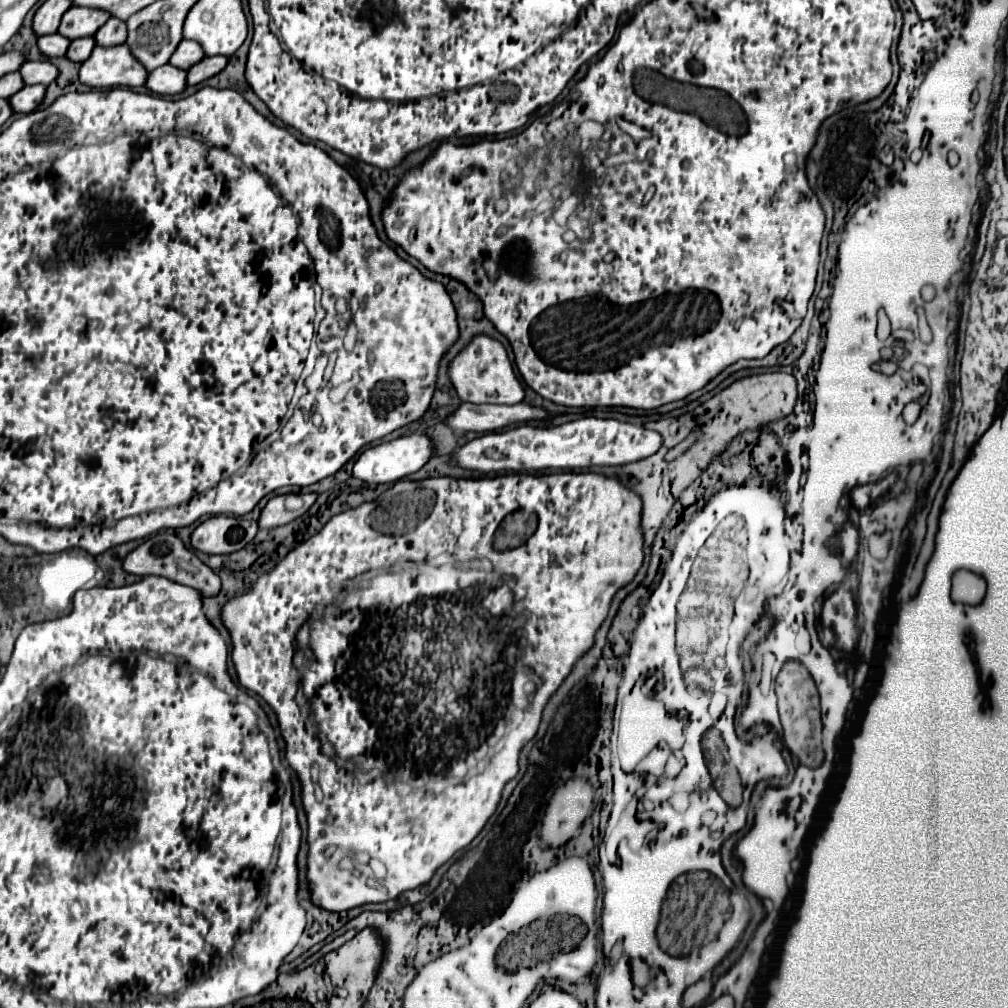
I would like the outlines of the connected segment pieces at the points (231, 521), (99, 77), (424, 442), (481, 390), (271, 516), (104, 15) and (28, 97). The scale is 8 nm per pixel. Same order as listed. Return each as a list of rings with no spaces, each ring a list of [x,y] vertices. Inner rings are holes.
[[[214,516],[190,534],[190,544],[206,554],[230,554],[244,548],[256,536],[256,530],[254,520]]]
[[[126,44],[110,48],[96,46],[78,72],[80,82],[90,88],[136,88],[146,82],[146,76],[146,70],[138,60],[134,60]]]
[[[416,432],[412,436],[402,436],[402,438],[396,438],[392,442],[382,442],[378,446],[372,446],[372,448],[366,448],[358,460],[354,462],[354,478],[358,480],[364,480],[368,484],[382,484],[382,482],[398,482],[402,478],[406,478],[408,474],[414,474],[418,472],[426,462],[428,458],[432,456],[432,442],[428,440],[428,436]]]
[[[476,334],[460,350],[460,354],[448,364],[450,382],[462,402],[474,404],[518,404],[524,398],[524,390],[514,376],[506,348],[486,334]]]
[[[304,494],[302,496],[304,500],[304,506],[300,510],[294,510],[294,512],[288,512],[284,508],[284,496],[274,496],[266,502],[266,506],[262,508],[260,512],[260,518],[258,518],[258,528],[264,530],[264,528],[278,528],[278,526],[284,526],[292,520],[296,520],[298,516],[302,516],[316,500],[316,494]]]
[[[70,6],[60,22],[58,34],[66,36],[68,40],[74,38],[84,38],[84,36],[94,36],[96,30],[110,18],[108,12],[96,10],[96,8],[80,8],[80,6]]]
[[[34,84],[34,86],[24,86],[22,90],[18,90],[14,96],[8,98],[8,104],[14,112],[18,114],[28,114],[32,112],[44,98],[46,86],[42,84]]]

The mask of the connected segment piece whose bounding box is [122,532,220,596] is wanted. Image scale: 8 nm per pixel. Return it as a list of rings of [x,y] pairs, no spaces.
[[[160,532],[160,534],[150,536],[148,540],[144,540],[136,550],[132,550],[124,558],[122,568],[124,568],[124,572],[134,574],[134,576],[148,576],[148,574],[164,576],[178,584],[200,590],[202,596],[216,596],[220,592],[220,578],[206,564],[202,564],[198,560],[198,556],[194,552],[190,552],[176,534],[170,534],[170,532]]]

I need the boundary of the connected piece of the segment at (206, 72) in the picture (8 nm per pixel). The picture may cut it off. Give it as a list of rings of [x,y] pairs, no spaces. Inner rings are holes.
[[[206,56],[206,58],[202,58],[198,64],[194,64],[194,68],[188,68],[186,84],[194,86],[194,84],[204,82],[206,78],[212,78],[214,74],[218,74],[226,66],[226,62],[228,62],[226,56]]]

